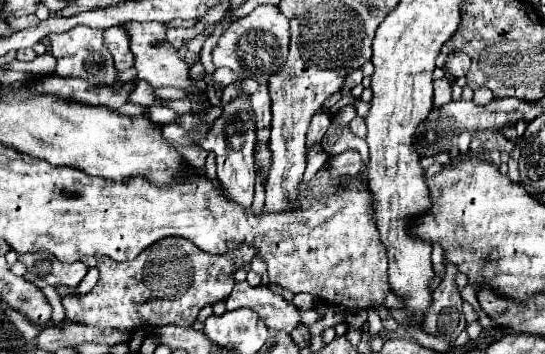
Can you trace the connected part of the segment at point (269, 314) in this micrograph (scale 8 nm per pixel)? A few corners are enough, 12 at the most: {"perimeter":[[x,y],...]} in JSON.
{"perimeter":[[234,286],[226,310],[250,308],[268,328],[292,332],[298,308],[266,286]]}

